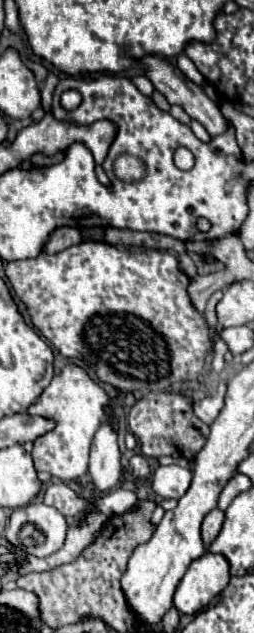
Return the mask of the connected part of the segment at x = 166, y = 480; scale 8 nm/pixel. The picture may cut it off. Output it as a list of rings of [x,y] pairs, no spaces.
[[[181,465],[157,467],[153,475],[153,489],[163,499],[181,499],[191,483],[191,471]]]

